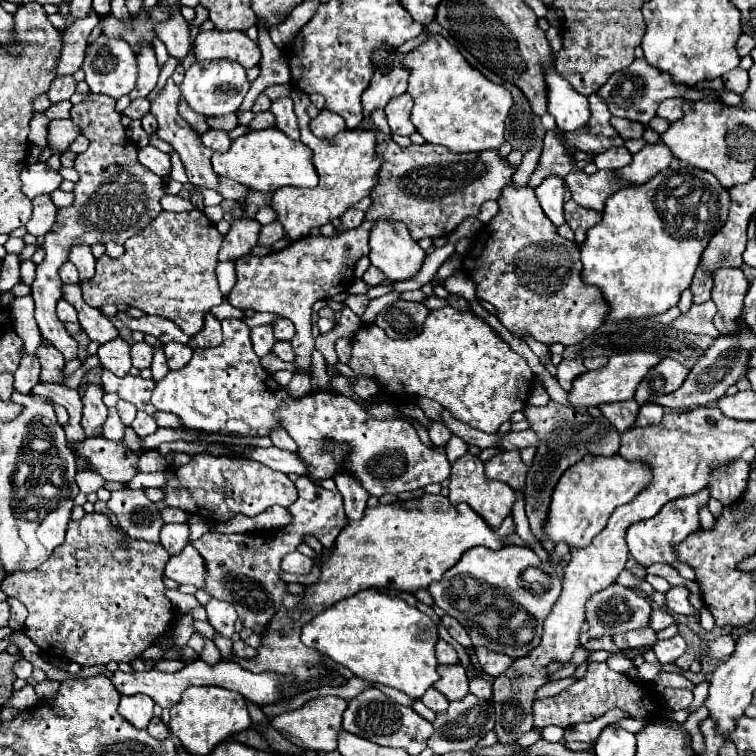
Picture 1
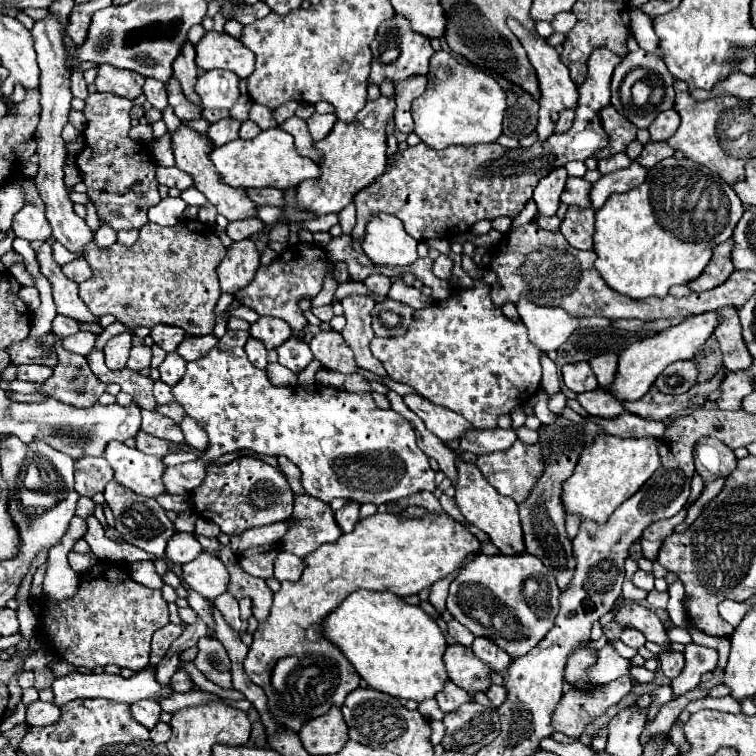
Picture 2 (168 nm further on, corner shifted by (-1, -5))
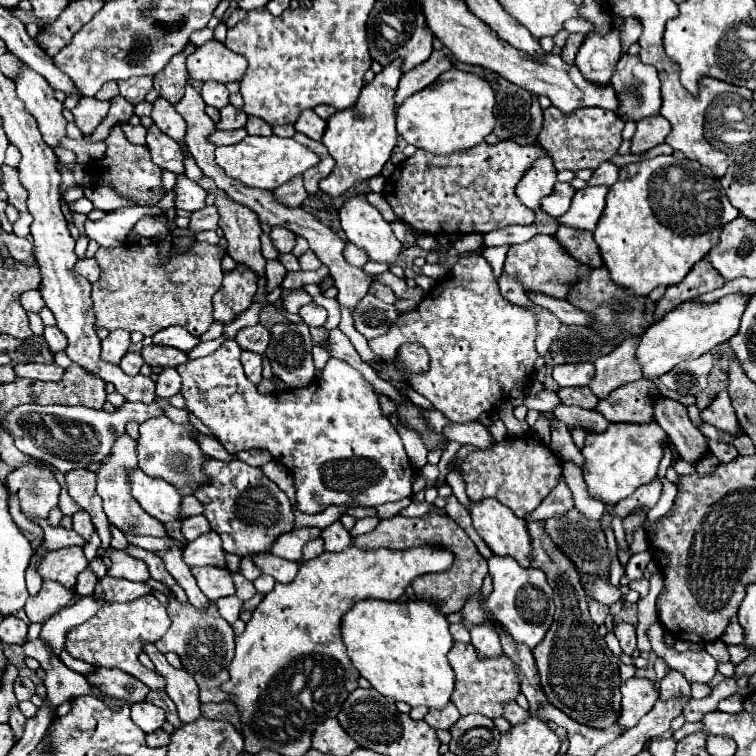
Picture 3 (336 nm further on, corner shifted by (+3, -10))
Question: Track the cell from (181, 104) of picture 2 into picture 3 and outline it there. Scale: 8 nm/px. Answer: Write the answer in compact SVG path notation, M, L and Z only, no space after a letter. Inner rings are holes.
M187 43L185 49L181 53L177 53L159 75L155 75L155 89L159 91L161 97L165 97L173 105L179 103L179 99L185 93L185 85L189 79L189 75L185 71L185 59L193 49L195 49L195 45Z

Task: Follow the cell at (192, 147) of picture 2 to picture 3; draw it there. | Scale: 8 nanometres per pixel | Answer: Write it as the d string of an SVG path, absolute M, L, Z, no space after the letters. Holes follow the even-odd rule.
M203 177L199 185L205 191L217 195L215 207L219 209L221 215L219 227L223 229L227 239L227 253L233 257L235 263L249 267L259 277L265 277L267 261L261 255L259 235L263 231L257 215L249 207L243 207L239 203L233 203L233 199L227 199L227 195L223 195L223 191L219 191L215 183L211 183L211 179Z

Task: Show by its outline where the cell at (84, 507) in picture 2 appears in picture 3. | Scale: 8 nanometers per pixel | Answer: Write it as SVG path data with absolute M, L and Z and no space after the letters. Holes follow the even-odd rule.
M79 511L73 515L73 529L85 539L85 543L89 543L91 535L93 535L93 523L87 511Z

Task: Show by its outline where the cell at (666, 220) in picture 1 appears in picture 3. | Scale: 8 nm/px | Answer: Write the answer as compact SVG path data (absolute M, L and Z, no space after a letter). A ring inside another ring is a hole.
M659 155L619 169L619 179L609 187L607 205L593 235L611 279L621 287L635 291L635 295L647 295L657 285L679 283L689 269L715 247L721 227L737 217L739 211L729 203L719 179L713 177L707 167L697 161L681 159L679 163L673 155Z

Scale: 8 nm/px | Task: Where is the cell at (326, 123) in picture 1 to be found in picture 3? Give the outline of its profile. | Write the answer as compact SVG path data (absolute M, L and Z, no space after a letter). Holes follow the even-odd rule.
M305 109L295 123L295 131L303 133L315 141L321 141L323 131L325 131L325 121L313 109Z

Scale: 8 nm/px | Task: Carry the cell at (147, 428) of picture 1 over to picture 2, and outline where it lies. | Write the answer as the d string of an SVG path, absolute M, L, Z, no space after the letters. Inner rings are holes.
M141 410L143 414L143 422L141 422L141 430L163 438L163 440L171 440L171 442L185 442L183 440L183 432L179 430L179 426L175 426L175 422L171 418L161 416L157 410L149 412L149 410Z

